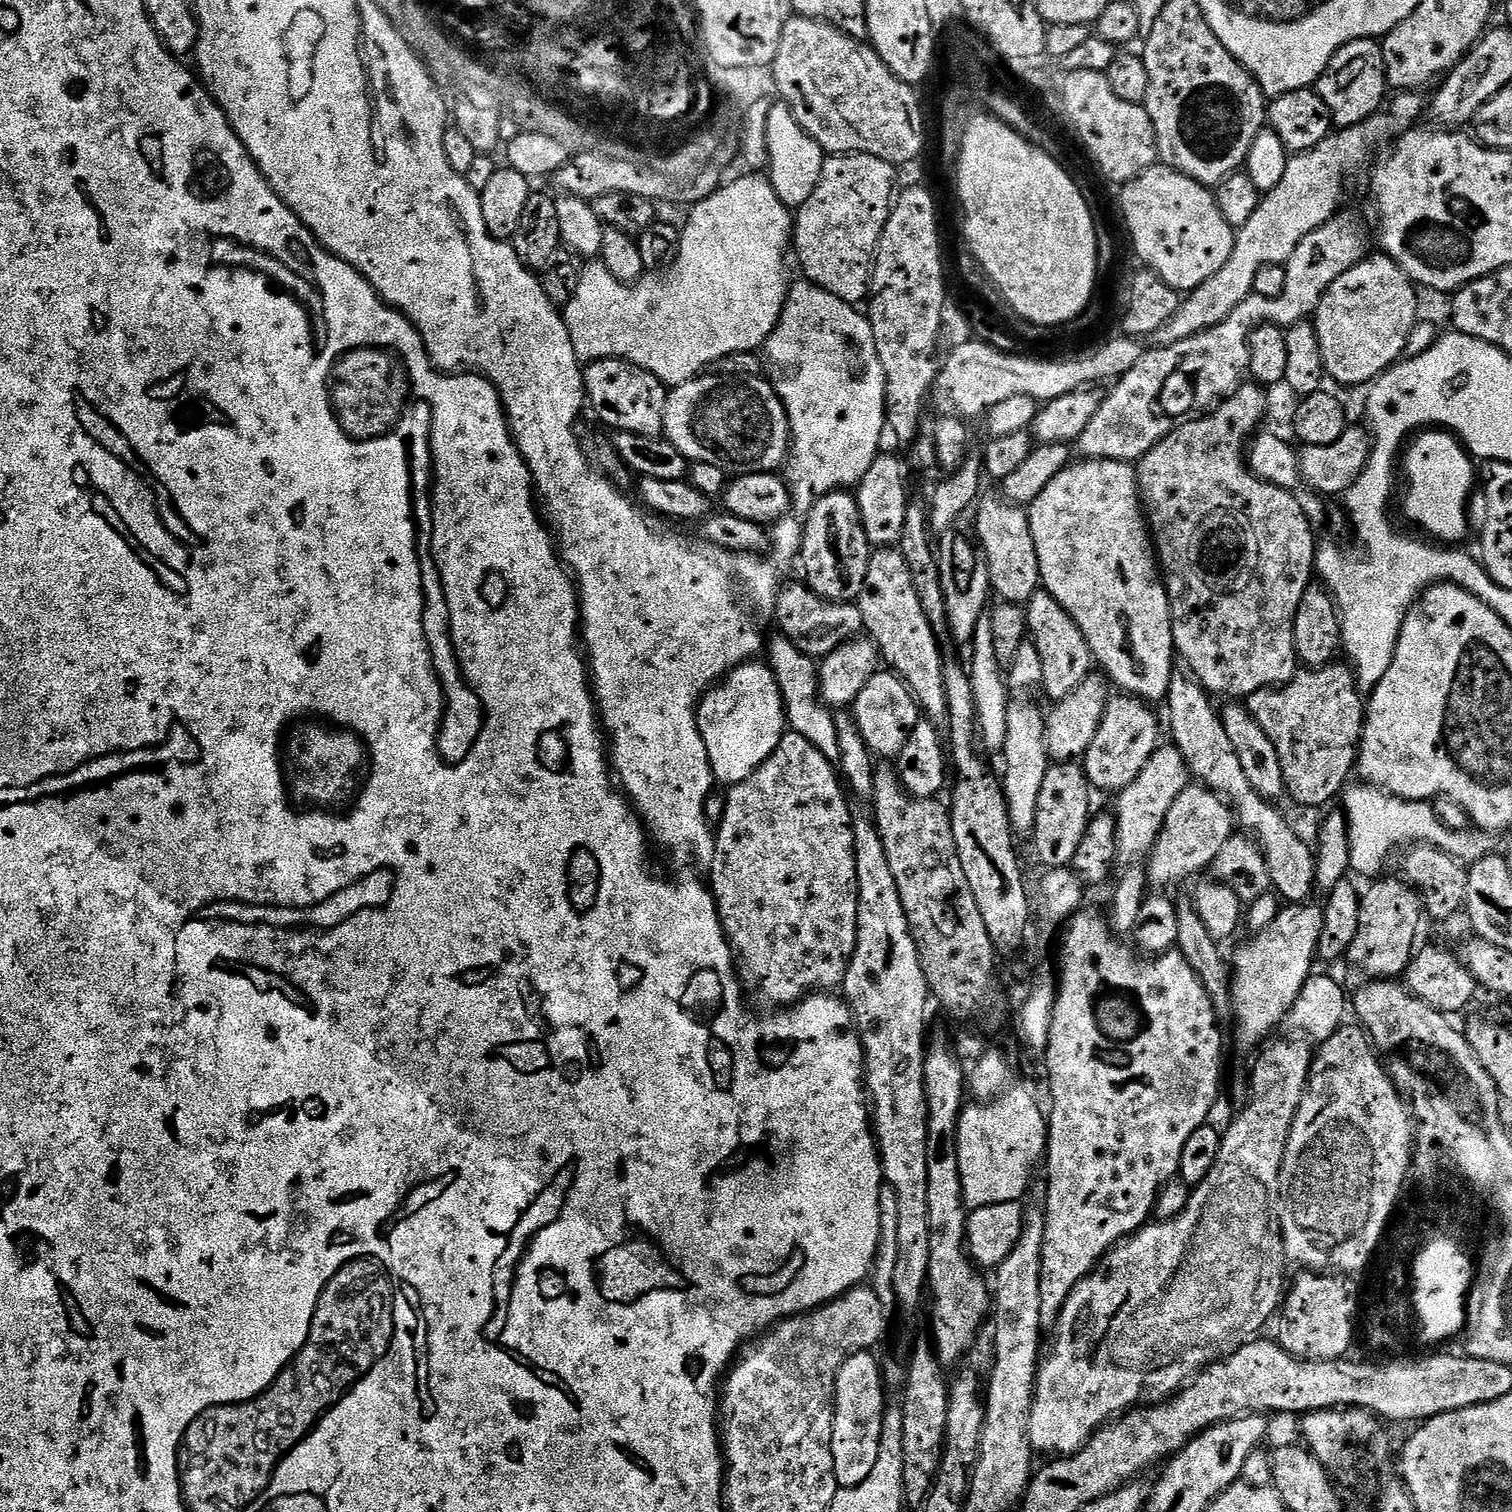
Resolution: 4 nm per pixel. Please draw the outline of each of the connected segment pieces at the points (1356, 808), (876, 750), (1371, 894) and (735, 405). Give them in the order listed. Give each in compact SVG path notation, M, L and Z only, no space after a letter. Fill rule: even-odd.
M1379 786L1364 787L1368 788L1349 787L1346 792L1346 797L1348 796L1346 848L1350 853L1350 868L1353 873L1361 872L1364 876L1372 876L1371 878L1379 877L1383 873L1380 871L1383 870L1388 855L1399 844L1404 844L1403 846L1431 844L1432 847L1441 848L1443 852L1450 853L1468 866L1497 851L1497 837L1493 833L1483 830L1455 832L1440 821L1440 816L1432 809L1431 803L1422 800L1404 800L1403 797L1395 796Z
M877 670L870 678L870 682L862 686L862 694L858 694L850 711L856 718L856 725L866 746L876 758L899 757L910 734L918 727L922 719L920 705L916 703L916 697L908 689L908 683L891 670Z
M1380 878L1369 892L1360 897L1360 921L1358 938L1348 948L1347 959L1364 967L1368 978L1400 978L1408 971L1408 965L1417 951L1416 935L1420 932L1422 897L1411 883L1403 879Z
M701 374L685 384L675 385L669 391L663 435L689 462L710 462L710 466L718 466L724 472L745 476L759 472L775 473L776 467L787 461L792 442L792 423L788 421L788 411L780 395L764 378Z

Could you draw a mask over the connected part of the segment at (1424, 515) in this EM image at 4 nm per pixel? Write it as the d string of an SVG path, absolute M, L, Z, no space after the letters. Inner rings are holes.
M1409 464L1404 468L1408 476L1408 492L1402 496L1405 514L1418 525L1436 536L1437 541L1452 546L1468 532L1468 495L1476 483L1476 466L1471 464Z

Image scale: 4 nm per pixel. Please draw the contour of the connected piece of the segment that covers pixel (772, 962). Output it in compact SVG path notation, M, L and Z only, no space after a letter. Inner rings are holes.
M791 730L785 731L774 754L746 782L727 789L724 817L714 832L716 859L710 864L710 887L728 943L739 957L743 987L753 988L766 1003L776 1004L772 1006L791 1006L809 994L839 989L848 973L856 949L860 891L854 812L848 809L847 799L833 761Z

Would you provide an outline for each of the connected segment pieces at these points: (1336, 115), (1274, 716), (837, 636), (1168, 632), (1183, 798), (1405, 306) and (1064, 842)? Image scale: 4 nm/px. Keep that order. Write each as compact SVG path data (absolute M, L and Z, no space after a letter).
M1375 39L1352 40L1332 56L1332 61L1314 85L1314 90L1330 106L1332 122L1337 129L1358 126L1385 107L1384 95L1390 92L1384 49Z
M1333 662L1322 668L1297 671L1287 684L1263 688L1246 700L1253 716L1277 747L1291 798L1308 808L1320 808L1340 791L1341 795L1349 783L1348 775L1358 764L1366 700L1360 697L1355 671L1345 664Z
M807 583L788 584L775 593L776 616L780 619L779 631L789 640L795 641L807 656L823 658L848 640L859 637L865 631L864 615L855 603L836 604L823 600L812 592Z
M1088 458L1080 462L1084 464L1076 463L1063 468L1058 478L1054 478L1027 509L1043 587L1078 622L1095 663L1105 668L1103 671L1115 687L1117 684L1120 690L1145 702L1163 701L1174 675L1172 656L1177 655L1172 633L1172 604L1158 567L1137 469L1123 460Z
M1199 782L1189 783L1182 794L1174 798L1174 806L1170 806L1170 814L1166 814L1160 837L1152 847L1152 862L1149 861L1146 866L1149 885L1156 890L1168 890L1171 884L1180 884L1198 875L1203 868L1211 869L1217 854L1232 835L1234 812L1229 801Z
M1387 254L1369 255L1361 264L1354 265L1338 282L1331 284L1320 297L1314 325L1320 339L1324 371L1340 384L1371 385L1380 379L1393 364L1405 355L1411 331L1421 319L1420 296L1417 285L1404 272L1403 266Z
M1056 762L1051 765L1042 782L1042 794L1038 794L1038 814L1036 815L1036 850L1045 869L1069 867L1082 846L1082 838L1088 829L1092 812L1093 789L1088 775L1076 762Z

